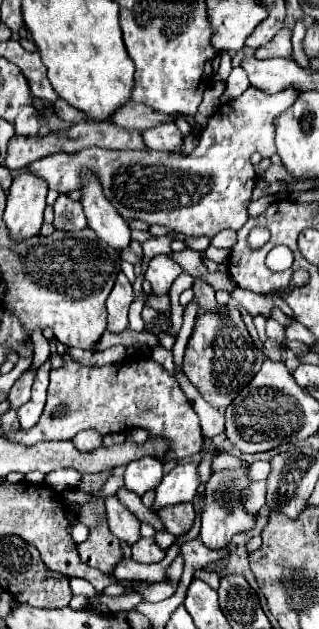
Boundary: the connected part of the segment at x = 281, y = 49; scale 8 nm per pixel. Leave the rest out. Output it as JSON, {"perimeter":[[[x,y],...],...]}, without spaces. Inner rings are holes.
{"perimeter":[[[282,28],[266,46],[258,48],[258,50],[254,52],[254,56],[256,56],[258,60],[264,60],[264,58],[278,58],[278,56],[288,58],[288,56],[292,54],[290,36],[292,36],[292,32],[290,32],[288,28]]]}

